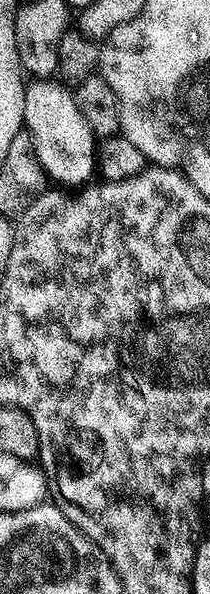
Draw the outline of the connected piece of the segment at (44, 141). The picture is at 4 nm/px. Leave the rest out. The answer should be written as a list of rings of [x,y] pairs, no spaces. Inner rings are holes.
[[[58,81],[27,82],[22,122],[25,130],[30,132],[30,138],[34,141],[34,152],[47,176],[53,182],[55,179],[58,182],[55,184],[58,185],[81,184],[84,181],[81,179],[87,177],[92,165],[96,136],[88,129],[88,121],[80,117],[80,109],[76,109],[71,88]]]

